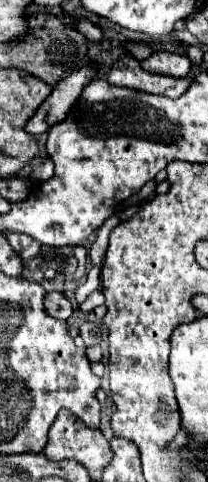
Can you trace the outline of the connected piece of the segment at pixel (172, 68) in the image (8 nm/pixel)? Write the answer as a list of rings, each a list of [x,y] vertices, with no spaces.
[[[154,51],[148,59],[142,61],[142,67],[150,73],[170,75],[170,77],[186,77],[192,69],[192,63],[186,55],[170,53],[170,51]]]

